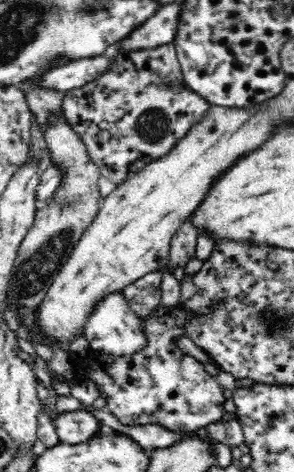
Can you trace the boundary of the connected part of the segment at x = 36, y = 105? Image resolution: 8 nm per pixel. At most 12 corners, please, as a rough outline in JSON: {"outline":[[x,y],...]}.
{"outline":[[50,69],[20,80],[28,109],[43,134],[63,115],[67,92],[54,91],[39,82]]}

